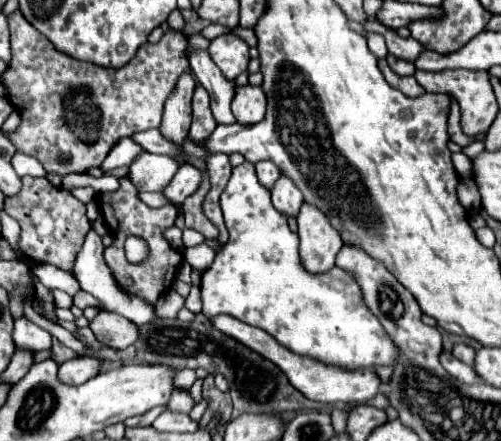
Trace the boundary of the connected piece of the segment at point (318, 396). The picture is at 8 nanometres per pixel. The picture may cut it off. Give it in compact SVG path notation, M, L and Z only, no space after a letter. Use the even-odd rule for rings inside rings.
M221 314L217 318L211 318L211 322L215 324L217 330L225 332L227 336L233 336L237 342L249 346L251 350L259 352L263 358L271 360L273 364L277 364L285 376L289 378L291 384L295 384L295 388L307 396L309 400L315 400L315 402L325 402L325 404L335 404L335 402L357 402L357 404L365 404L369 402L371 398L377 396L379 392L379 376L373 368L363 368L363 370L355 370L355 372L347 372L347 370L341 370L341 368L335 368L335 366L327 366L327 364L321 364L313 358L307 358L307 356L299 356L295 352L291 352L289 348L281 346L271 334L255 328L255 326L249 326L233 316L227 316L227 314Z

